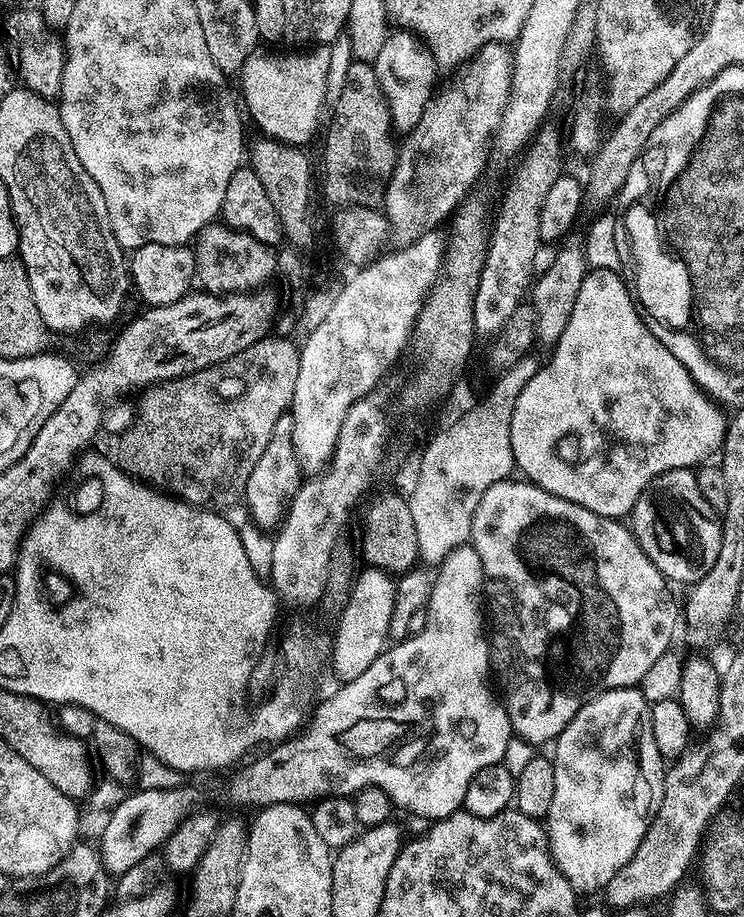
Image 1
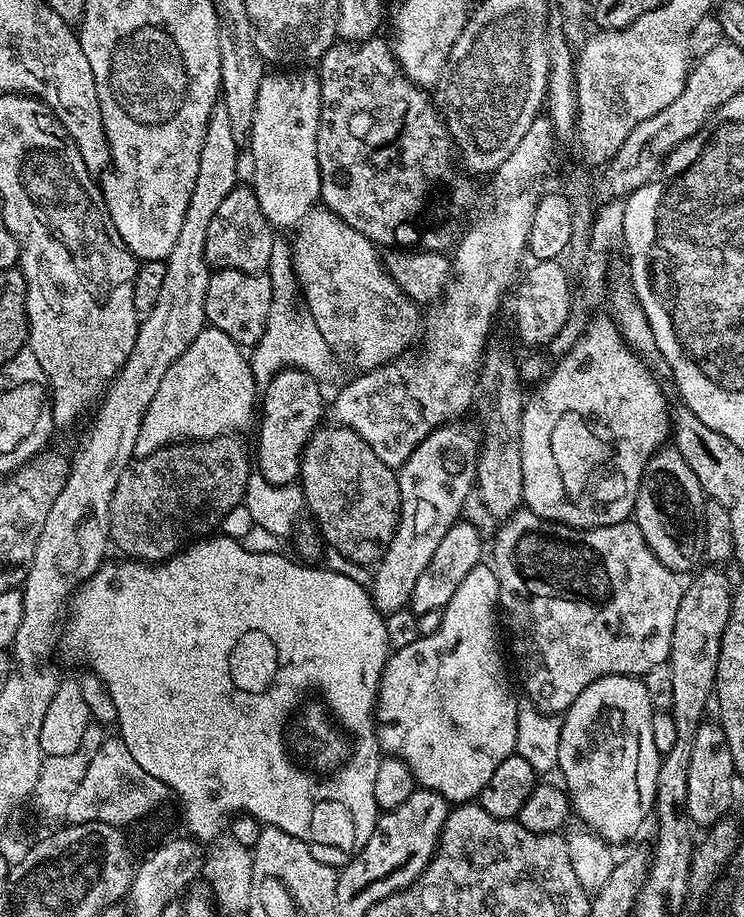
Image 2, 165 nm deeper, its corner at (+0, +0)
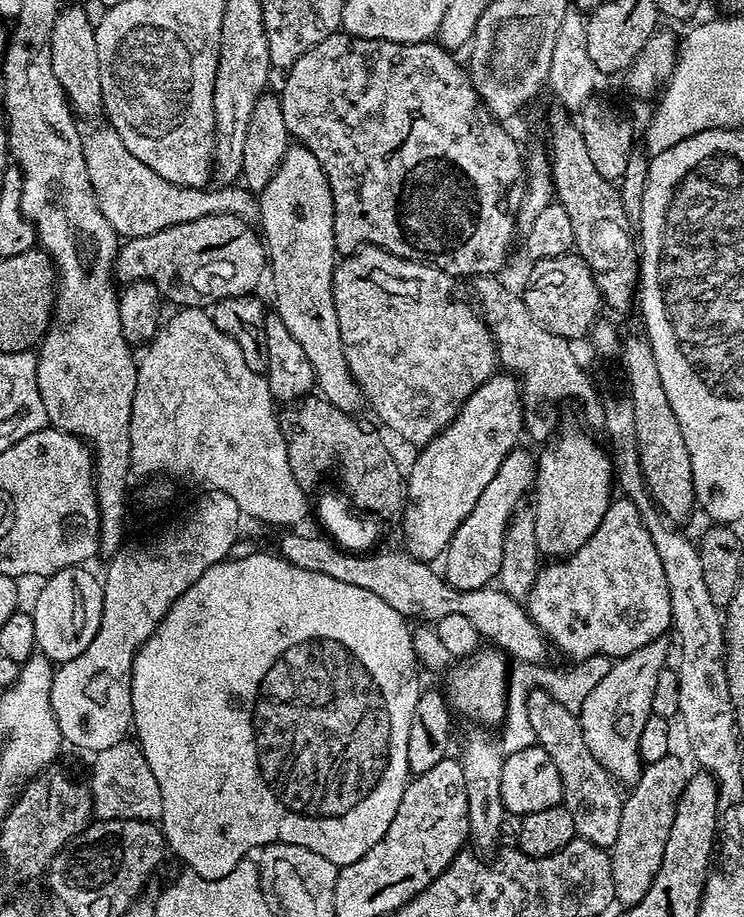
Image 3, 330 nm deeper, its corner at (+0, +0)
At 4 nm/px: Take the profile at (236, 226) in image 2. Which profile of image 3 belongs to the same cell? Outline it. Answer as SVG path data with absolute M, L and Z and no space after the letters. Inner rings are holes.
M210 214L198 218L194 222L182 222L170 226L166 230L158 230L158 234L134 236L125 239L116 253L117 281L132 284L136 280L148 280L158 286L161 297L172 306L180 308L203 308L216 304L226 298L247 296L257 291L260 279L266 276L266 245L261 233L249 221L241 216L226 214Z

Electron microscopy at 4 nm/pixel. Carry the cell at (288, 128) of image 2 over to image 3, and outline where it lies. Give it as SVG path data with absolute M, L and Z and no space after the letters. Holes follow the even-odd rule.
M293 143L286 150L286 154L282 158L282 162L278 166L278 170L274 174L274 178L270 178L270 182L258 194L258 228L262 233L262 239L266 245L266 260L270 265L270 280L272 276L272 292L276 295L275 315L282 318L282 322L286 326L286 330L290 330L290 334L294 334L294 338L302 346L302 350L306 353L306 358L310 358L310 366L314 366L314 374L316 375L316 388L319 395L330 401L338 410L346 413L355 413L355 408L362 404L362 393L356 384L356 380L350 374L350 370L346 366L346 354L342 350L342 334L338 330L338 310L334 310L334 290L332 289L332 271L336 269L338 263L338 253L336 243L334 242L334 202L330 194L330 186L326 174L322 170L322 166L318 166L318 158L314 158L314 154L310 154L310 150L302 144Z

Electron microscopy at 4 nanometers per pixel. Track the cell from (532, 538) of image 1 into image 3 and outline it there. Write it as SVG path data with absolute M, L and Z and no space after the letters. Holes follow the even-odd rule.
M627 498L613 499L609 504L598 530L590 534L590 538L577 552L572 553L567 558L557 559L555 562L548 562L539 569L532 589L526 597L526 609L529 619L536 625L536 629L544 635L545 641L551 642L560 652L565 652L569 656L569 661L579 662L588 660L591 656L607 656L609 658L619 658L634 654L634 650L642 650L650 642L661 639L665 635L664 631L672 628L672 611L670 610L670 590L666 586L666 570L662 570L662 558L658 558L658 550L654 550L654 542L648 533L648 527L644 525L644 520L640 516L640 511L636 509L635 503Z

